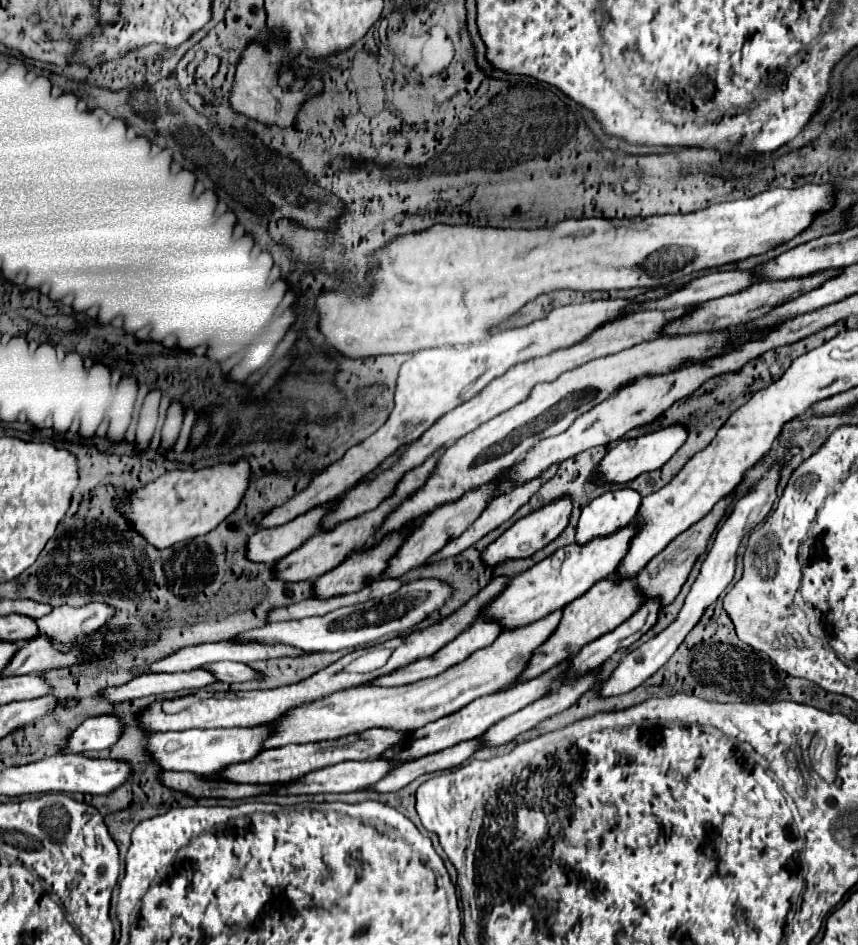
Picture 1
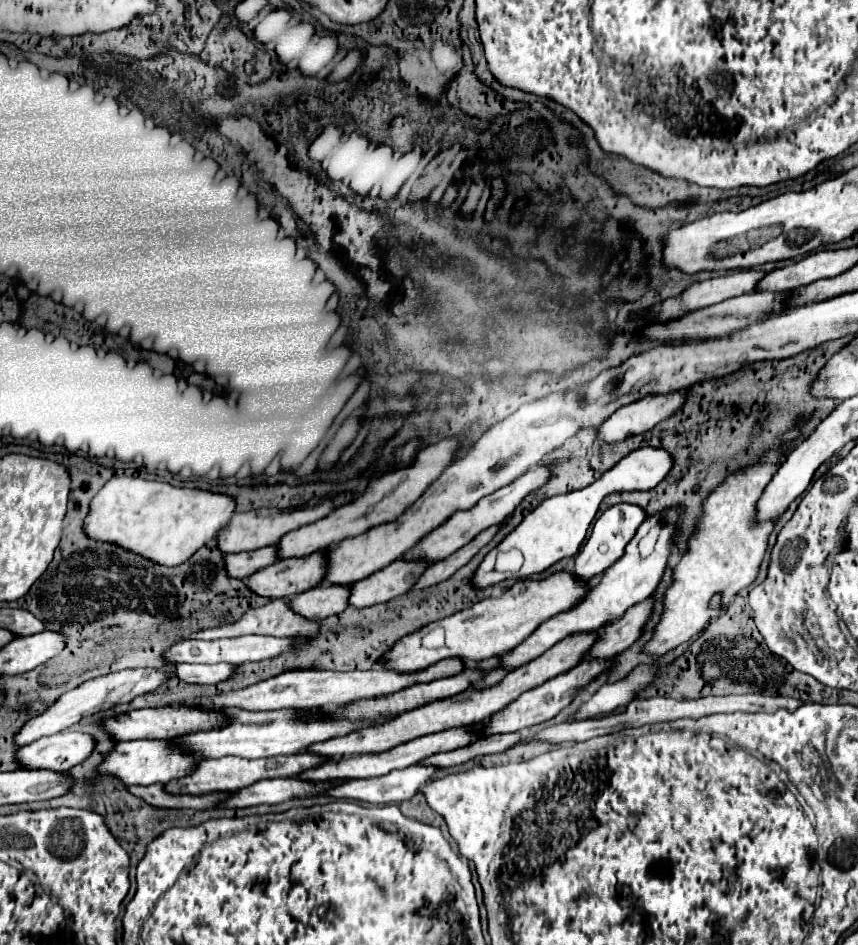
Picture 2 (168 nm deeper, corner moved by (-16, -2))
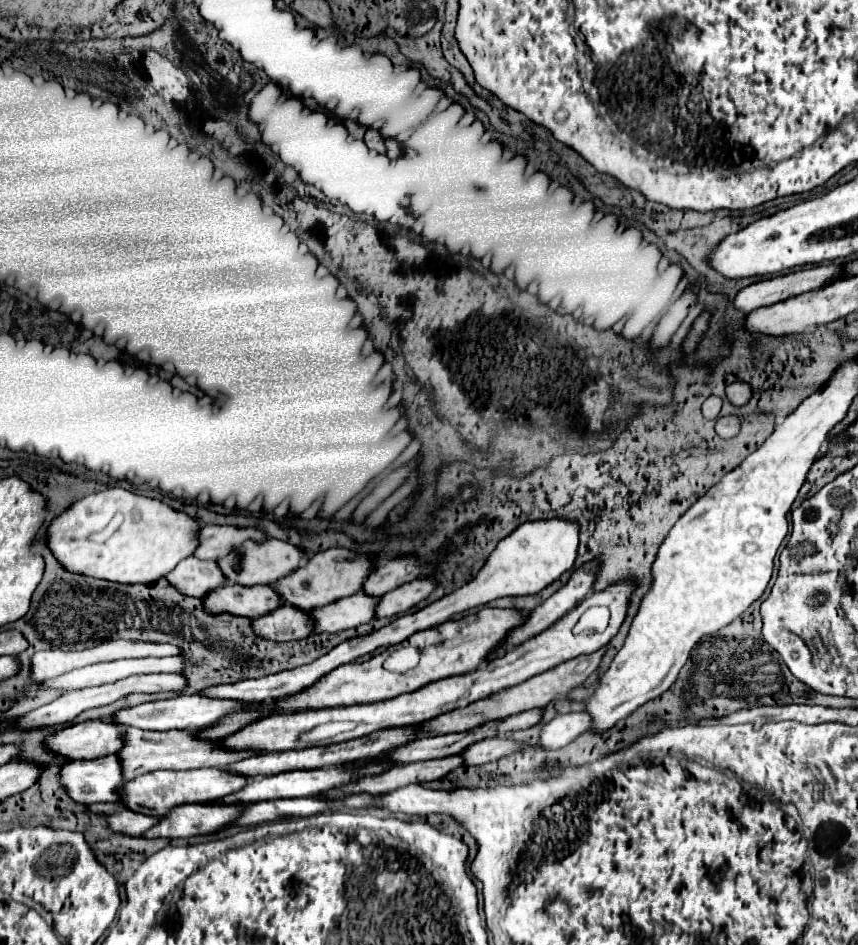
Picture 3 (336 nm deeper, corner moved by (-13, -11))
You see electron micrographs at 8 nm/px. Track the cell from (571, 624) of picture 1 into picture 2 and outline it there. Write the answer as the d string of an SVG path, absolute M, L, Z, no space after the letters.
M600 631L568 635L564 641L558 641L552 649L548 649L548 653L542 653L540 657L530 661L528 665L520 665L516 671L508 673L508 677L504 677L504 681L500 681L500 685L494 685L494 687L488 687L482 691L468 691L468 693L464 691L464 693L458 693L454 697L428 703L424 707L406 711L406 713L398 715L396 719L392 719L384 725L360 729L358 733L348 733L344 737L334 737L332 741L312 745L312 749L308 749L308 751L322 753L322 757L334 757L334 759L356 755L356 753L382 753L382 751L388 751L400 743L406 743L410 739L416 739L416 737L422 737L428 733L438 733L438 731L452 729L452 727L464 727L464 725L474 725L478 721L488 721L492 717L492 713L498 713L500 709L504 709L506 705L516 701L516 697L520 697L520 693L534 689L536 685L542 685L544 681L576 667L582 661L582 657L588 653L588 649L592 649L598 633Z

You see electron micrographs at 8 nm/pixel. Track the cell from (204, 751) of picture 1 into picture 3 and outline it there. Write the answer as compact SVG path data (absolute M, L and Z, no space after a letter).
M115 754L95 760L71 760L59 770L59 782L77 804L117 802L117 786L125 782Z

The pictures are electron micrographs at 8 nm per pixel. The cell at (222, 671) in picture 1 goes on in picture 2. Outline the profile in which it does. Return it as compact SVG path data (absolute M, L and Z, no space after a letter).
M216 663L216 665L178 665L178 679L186 683L220 683L230 679L236 673L236 665L232 663Z

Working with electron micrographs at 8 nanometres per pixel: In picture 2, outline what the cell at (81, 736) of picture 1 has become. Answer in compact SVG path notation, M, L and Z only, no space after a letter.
M60 731L50 737L40 737L38 741L18 749L18 761L28 769L54 769L68 771L74 765L86 761L96 747L96 741L86 733Z

